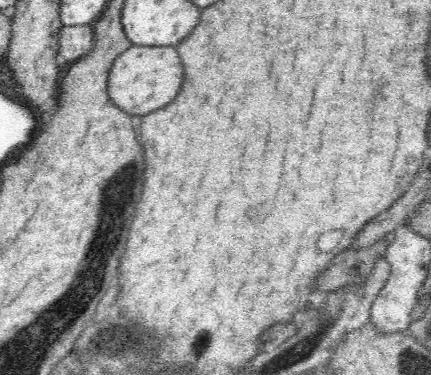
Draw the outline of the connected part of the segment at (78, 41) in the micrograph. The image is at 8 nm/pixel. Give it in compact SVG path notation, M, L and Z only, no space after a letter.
M92 25L65 26L60 30L59 54L67 61L77 60L94 45Z

